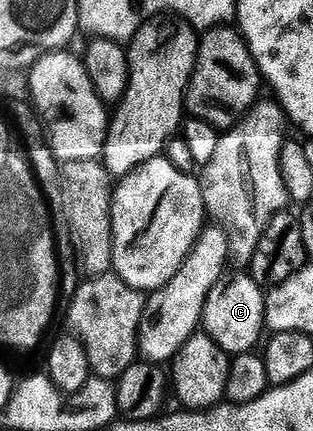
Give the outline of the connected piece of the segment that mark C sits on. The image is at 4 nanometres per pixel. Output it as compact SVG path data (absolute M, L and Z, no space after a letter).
M237 273L234 279L222 278L211 289L205 302L203 316L204 334L211 336L229 356L248 355L261 339L261 330L266 330L265 296L262 284L257 283L252 274Z

